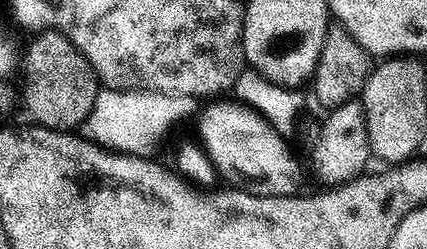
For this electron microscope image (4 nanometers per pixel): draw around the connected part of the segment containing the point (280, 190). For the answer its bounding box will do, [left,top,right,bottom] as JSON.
[196,102,303,196]

